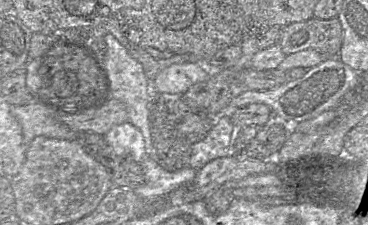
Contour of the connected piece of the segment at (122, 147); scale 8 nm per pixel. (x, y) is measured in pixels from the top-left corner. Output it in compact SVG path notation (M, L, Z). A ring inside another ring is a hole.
M129 121L113 126L104 137L117 155L130 156L138 163L147 157L143 135Z

